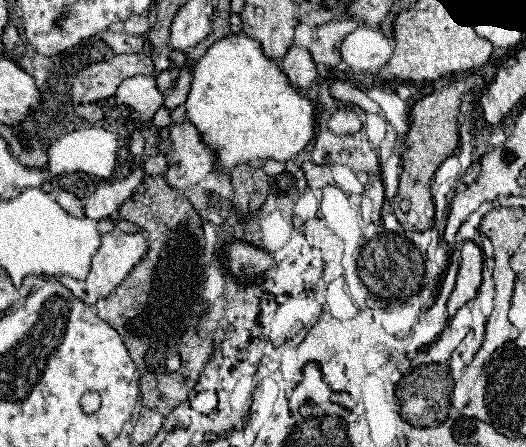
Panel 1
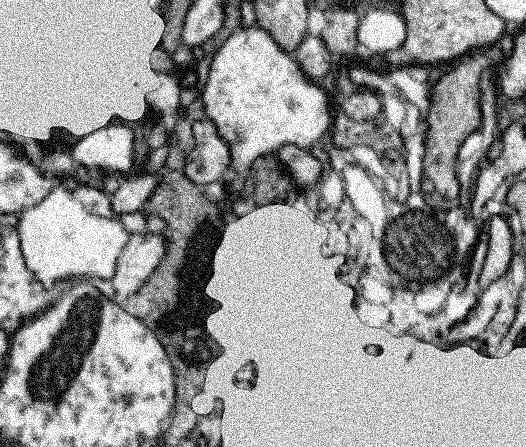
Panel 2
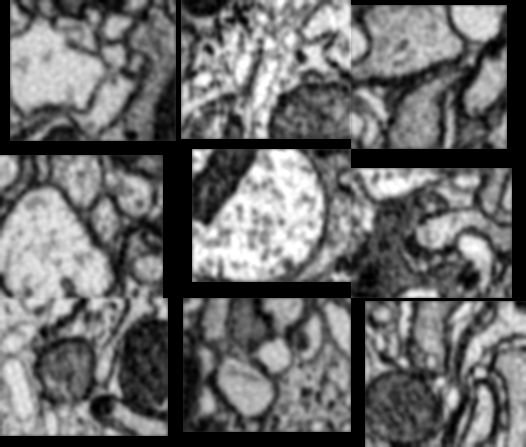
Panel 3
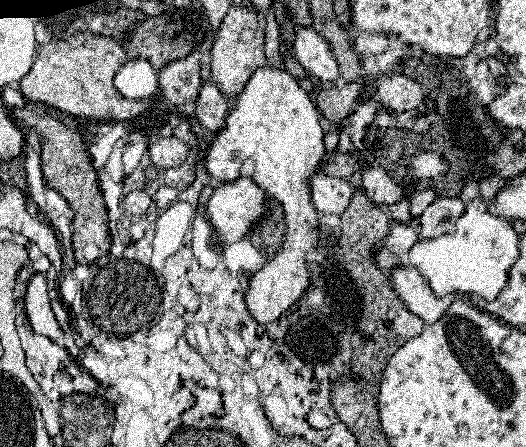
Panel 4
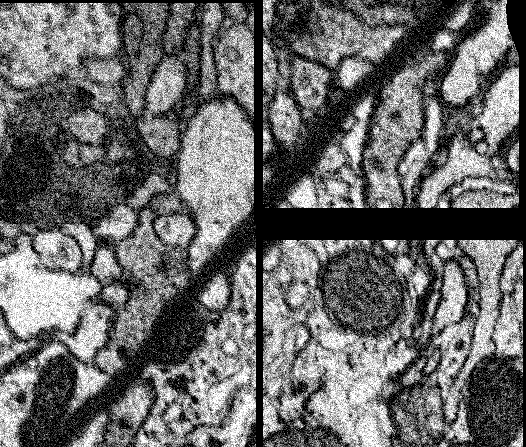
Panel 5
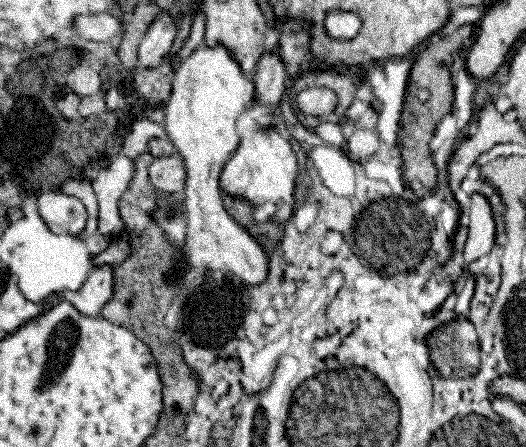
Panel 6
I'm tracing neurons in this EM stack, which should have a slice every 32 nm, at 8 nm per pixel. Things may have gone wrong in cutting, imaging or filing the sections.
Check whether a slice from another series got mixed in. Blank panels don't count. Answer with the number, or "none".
none

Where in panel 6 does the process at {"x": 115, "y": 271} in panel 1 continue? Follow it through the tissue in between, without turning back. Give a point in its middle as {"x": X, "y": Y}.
{"x": 97, "y": 290}

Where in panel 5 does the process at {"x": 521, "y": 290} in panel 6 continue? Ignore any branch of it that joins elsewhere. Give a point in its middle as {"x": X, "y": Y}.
{"x": 507, "y": 401}

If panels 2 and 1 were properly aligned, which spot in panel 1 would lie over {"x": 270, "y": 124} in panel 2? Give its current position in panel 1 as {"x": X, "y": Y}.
{"x": 250, "y": 135}

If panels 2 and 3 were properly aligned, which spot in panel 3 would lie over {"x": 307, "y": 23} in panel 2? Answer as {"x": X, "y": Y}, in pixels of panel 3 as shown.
{"x": 103, "y": 181}

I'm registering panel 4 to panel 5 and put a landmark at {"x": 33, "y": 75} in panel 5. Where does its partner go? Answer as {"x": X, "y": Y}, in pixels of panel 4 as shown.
{"x": 444, "y": 40}

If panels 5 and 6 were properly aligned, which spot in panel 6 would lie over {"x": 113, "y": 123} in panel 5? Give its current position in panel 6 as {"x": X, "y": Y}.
{"x": 108, "y": 76}

